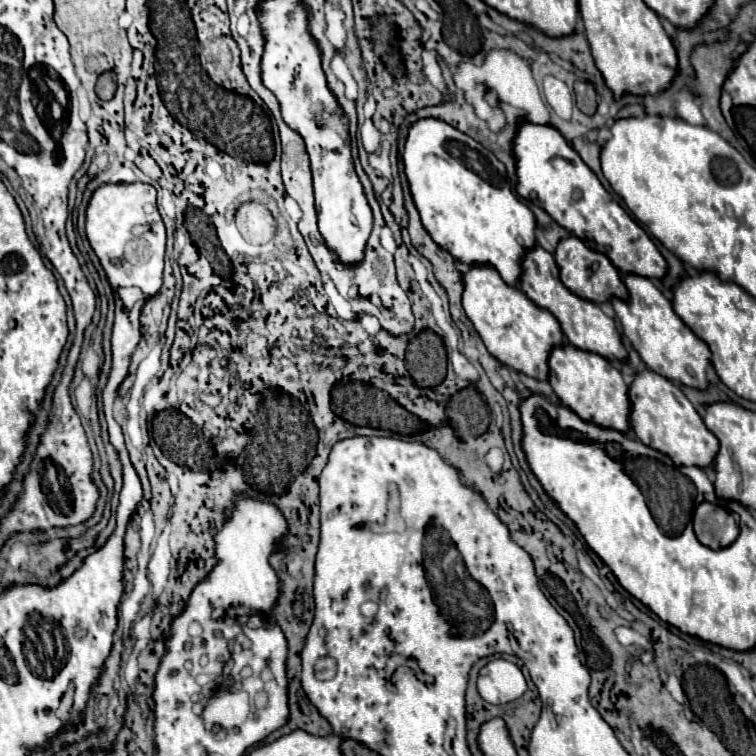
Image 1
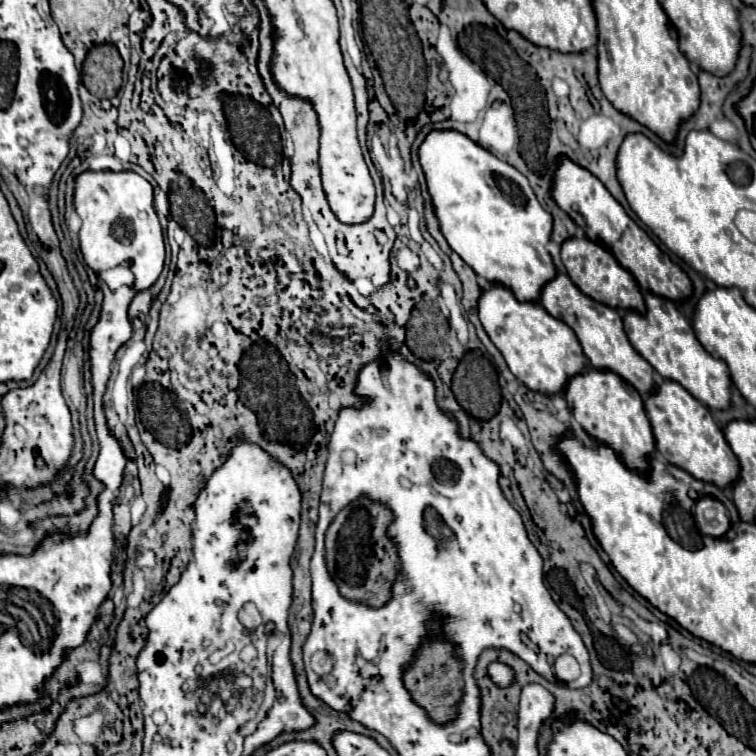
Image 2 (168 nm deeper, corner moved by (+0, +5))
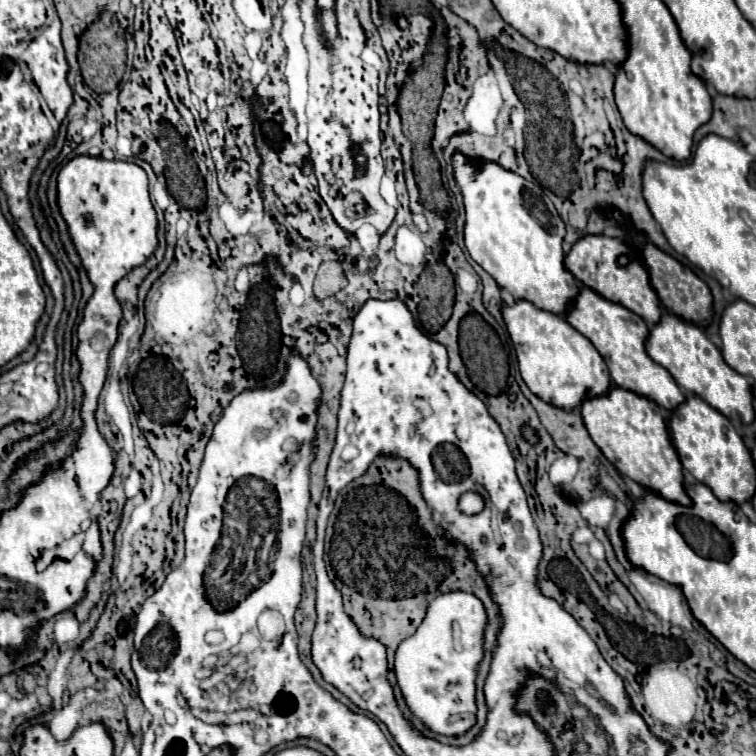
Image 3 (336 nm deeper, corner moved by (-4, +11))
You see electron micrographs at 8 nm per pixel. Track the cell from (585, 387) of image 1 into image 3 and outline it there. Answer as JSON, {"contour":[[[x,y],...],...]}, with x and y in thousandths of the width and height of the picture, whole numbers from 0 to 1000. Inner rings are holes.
{"contour":[[[807,512],[804,520],[772,528],[767,536],[770,557],[783,578],[783,583],[794,591],[799,604],[833,634],[854,644],[857,649],[899,665],[913,668],[913,657],[905,649],[902,615],[886,586],[878,541],[865,536],[865,530],[828,517],[823,512]]]}

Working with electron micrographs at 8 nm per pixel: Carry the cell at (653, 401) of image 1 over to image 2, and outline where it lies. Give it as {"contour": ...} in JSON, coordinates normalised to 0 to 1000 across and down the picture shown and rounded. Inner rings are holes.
{"contour":[[[878,504],[870,517],[852,530],[852,538],[868,578],[868,594],[886,615],[910,623],[921,634],[944,639],[952,647],[968,644],[979,631],[979,615],[934,536],[918,528],[899,507]]]}

